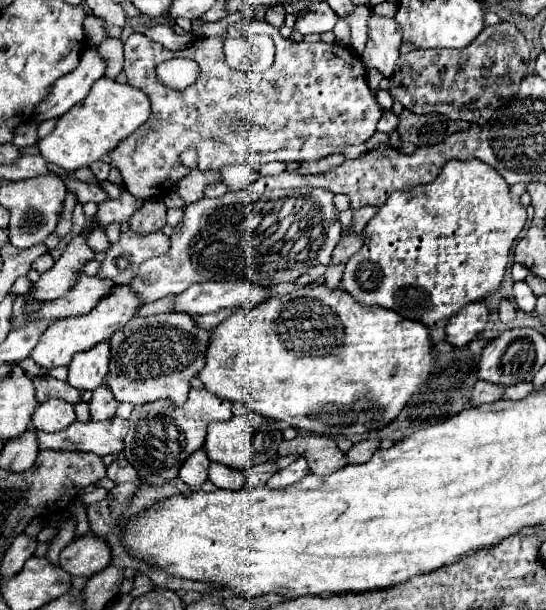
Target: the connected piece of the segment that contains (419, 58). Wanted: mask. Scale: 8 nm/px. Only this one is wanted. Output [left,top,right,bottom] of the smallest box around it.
[390,23,530,125]

